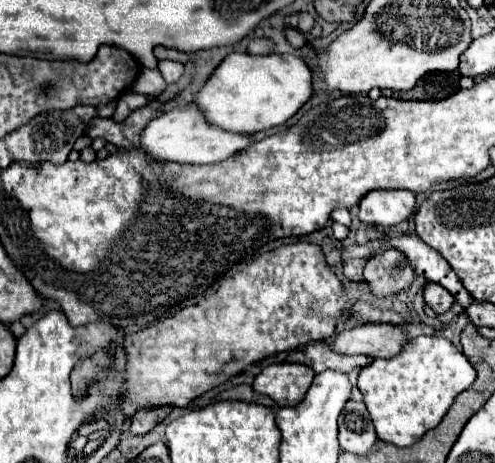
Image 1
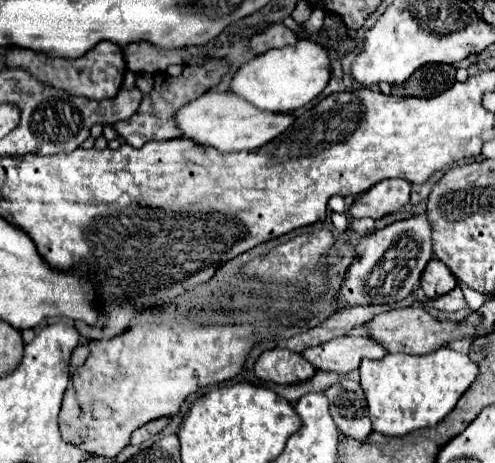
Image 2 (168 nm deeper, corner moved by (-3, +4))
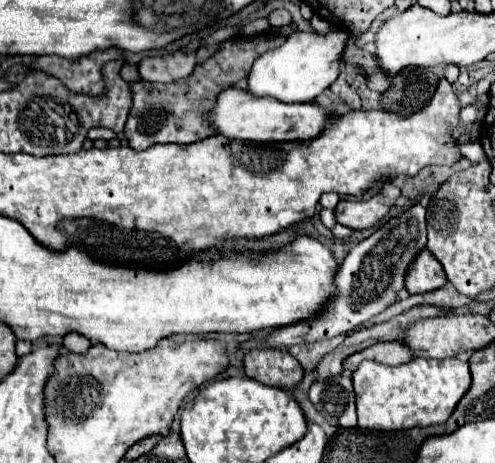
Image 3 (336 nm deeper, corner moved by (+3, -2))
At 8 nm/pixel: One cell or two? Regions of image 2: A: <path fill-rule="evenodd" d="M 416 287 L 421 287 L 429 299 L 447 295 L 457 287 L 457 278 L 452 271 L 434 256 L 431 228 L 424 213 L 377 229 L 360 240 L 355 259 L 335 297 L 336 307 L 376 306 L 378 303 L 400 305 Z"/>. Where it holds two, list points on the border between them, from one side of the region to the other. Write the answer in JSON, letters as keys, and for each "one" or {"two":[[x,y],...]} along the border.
{"A":{"two":[[434,258],[423,268],[418,286]]}}

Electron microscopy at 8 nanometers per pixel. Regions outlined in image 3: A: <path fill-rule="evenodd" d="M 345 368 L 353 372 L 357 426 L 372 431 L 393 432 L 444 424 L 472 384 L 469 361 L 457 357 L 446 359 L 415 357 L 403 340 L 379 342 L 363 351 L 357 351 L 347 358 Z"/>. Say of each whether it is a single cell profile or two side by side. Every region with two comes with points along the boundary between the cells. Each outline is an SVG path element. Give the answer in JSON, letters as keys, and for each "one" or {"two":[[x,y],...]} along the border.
{"A":{"two":[[415,357],[408,362],[396,365],[388,365],[376,360],[365,359],[353,372]]}}

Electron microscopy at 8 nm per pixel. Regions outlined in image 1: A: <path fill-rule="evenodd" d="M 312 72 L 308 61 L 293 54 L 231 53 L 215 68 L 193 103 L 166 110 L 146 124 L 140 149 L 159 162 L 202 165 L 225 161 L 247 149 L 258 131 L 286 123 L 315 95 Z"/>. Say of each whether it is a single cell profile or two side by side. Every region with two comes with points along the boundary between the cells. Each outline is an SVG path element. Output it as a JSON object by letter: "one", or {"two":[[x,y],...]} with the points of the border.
{"A":{"two":[[194,102],[210,123],[226,130],[253,134]]}}

